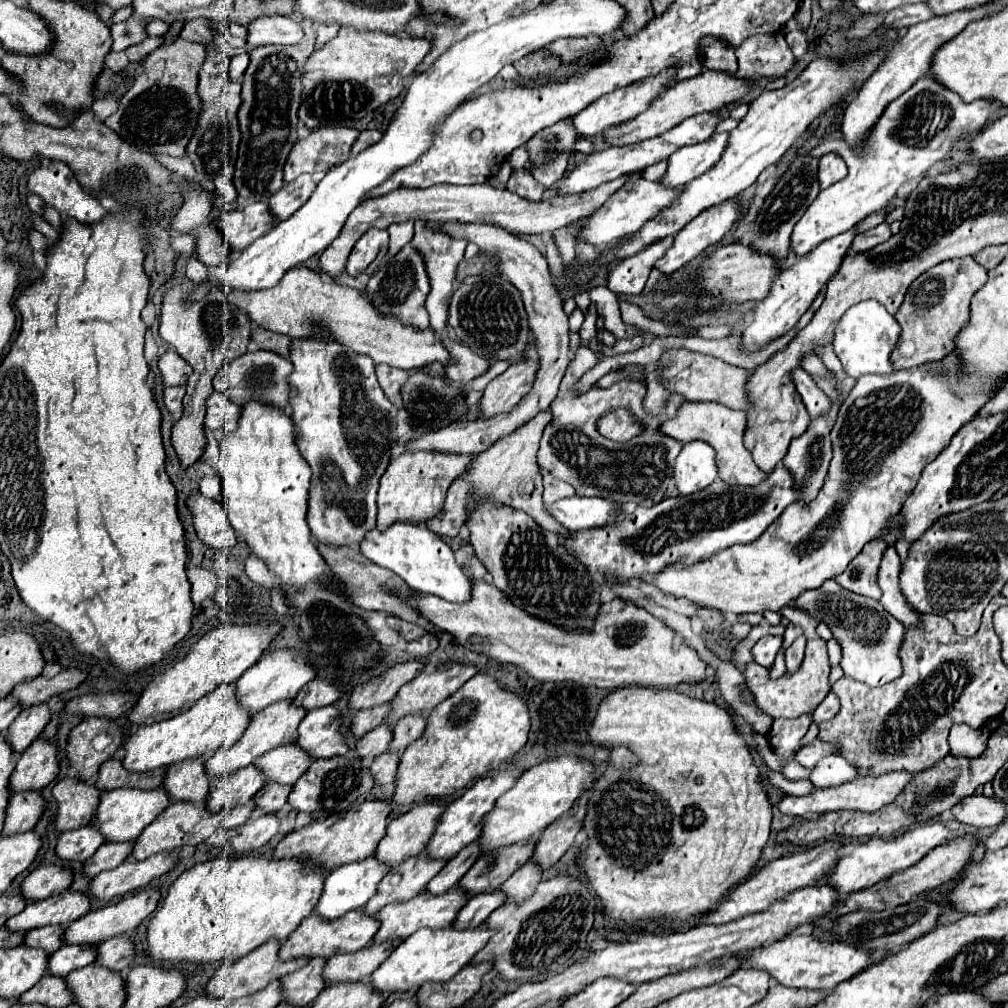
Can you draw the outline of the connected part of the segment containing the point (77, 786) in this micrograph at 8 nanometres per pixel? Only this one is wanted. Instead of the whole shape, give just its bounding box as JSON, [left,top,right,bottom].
[51,778,101,834]

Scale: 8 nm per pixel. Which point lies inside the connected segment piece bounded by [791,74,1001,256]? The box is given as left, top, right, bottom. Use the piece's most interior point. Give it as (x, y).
(921, 127)

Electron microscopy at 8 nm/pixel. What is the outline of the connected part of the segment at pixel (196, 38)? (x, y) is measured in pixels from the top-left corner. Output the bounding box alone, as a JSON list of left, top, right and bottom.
[181,20,213,42]

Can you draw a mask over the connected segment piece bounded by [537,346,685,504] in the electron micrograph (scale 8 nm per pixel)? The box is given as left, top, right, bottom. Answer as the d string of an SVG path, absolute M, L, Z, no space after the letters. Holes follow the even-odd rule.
M581 346L567 368L557 398L551 404L553 420L543 430L537 460L541 468L545 468L551 476L569 482L579 496L611 498L621 504L625 502L639 504L647 498L659 502L665 494L669 480L673 478L673 464L683 446L679 440L663 434L661 424L677 416L677 410L679 406L685 404L685 398L677 394L671 396L665 412L653 418L643 412L641 400L647 390L637 382L621 381L609 388L599 388L597 384L593 384L587 392L577 394L575 392L577 382L595 364L597 364L597 354L589 346ZM617 408L633 412L633 418L637 418L639 424L643 424L643 432L639 436L633 436L627 442L613 442L603 434L599 434L597 430L599 418Z

